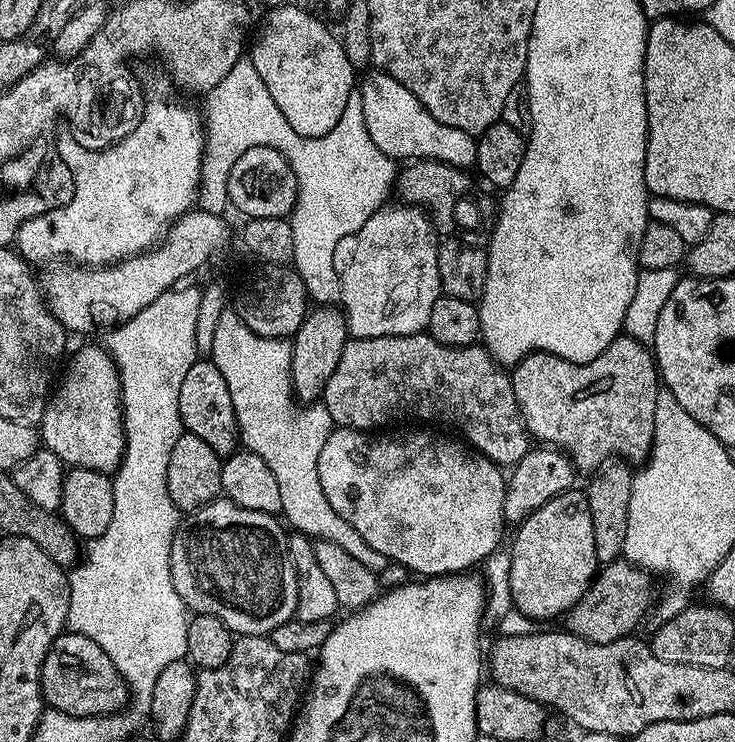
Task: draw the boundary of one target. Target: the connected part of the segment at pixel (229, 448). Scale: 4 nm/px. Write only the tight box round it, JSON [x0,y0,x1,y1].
[178,358,240,458]

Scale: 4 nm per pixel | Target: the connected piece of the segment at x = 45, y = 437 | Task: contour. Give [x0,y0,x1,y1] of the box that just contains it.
[38,345,127,473]

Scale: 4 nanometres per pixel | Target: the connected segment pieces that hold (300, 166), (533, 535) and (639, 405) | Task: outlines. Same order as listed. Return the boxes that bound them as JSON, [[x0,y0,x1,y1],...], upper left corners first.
[[199,58,398,305],[510,491,598,620],[510,334,662,473]]

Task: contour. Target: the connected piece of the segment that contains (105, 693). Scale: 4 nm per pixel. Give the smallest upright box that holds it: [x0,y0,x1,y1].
[40,630,130,718]

